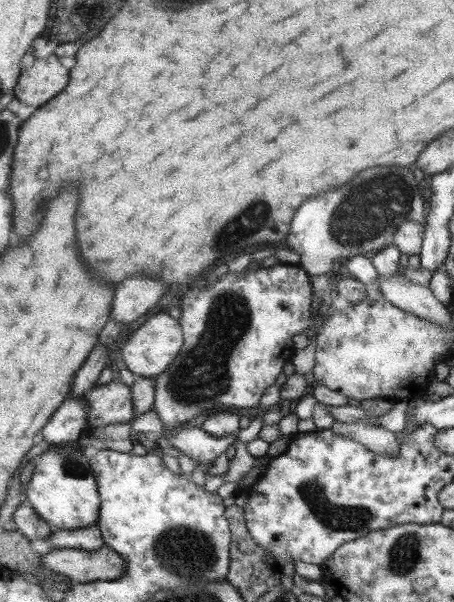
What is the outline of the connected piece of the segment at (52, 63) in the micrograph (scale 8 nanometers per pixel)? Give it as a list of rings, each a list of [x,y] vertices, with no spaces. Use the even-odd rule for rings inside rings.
[[[56,53],[48,58],[37,58],[34,64],[22,72],[16,87],[16,97],[25,105],[33,105],[40,108],[63,91],[70,82],[70,69],[61,63]]]

